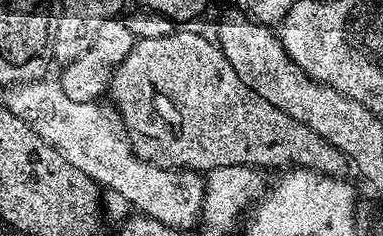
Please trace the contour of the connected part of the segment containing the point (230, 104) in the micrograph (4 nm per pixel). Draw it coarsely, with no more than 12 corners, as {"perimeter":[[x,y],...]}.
{"perimeter":[[211,37],[135,40],[108,100],[140,159],[350,161],[260,98]]}

